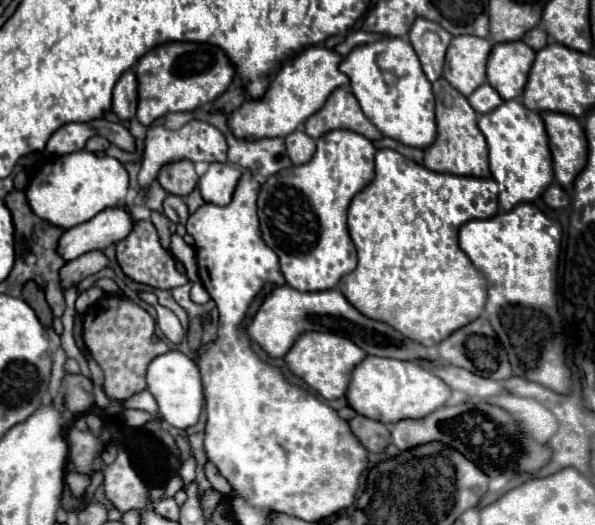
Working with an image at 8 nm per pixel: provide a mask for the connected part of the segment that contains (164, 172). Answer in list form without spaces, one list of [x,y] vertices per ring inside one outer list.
[[[176,160],[176,162],[162,166],[162,170],[158,174],[158,182],[162,184],[162,188],[166,192],[186,196],[194,190],[198,176],[196,176],[194,164],[190,160]]]

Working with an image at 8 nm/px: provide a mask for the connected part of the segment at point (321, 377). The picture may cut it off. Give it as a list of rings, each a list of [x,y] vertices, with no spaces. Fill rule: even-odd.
[[[306,332],[294,342],[284,360],[290,372],[302,378],[320,396],[324,396],[326,400],[336,400],[344,396],[346,386],[350,382],[350,372],[364,356],[366,352],[344,336],[336,336],[330,332]]]

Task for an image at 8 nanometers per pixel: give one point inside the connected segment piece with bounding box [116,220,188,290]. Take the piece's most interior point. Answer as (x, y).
(142, 258)

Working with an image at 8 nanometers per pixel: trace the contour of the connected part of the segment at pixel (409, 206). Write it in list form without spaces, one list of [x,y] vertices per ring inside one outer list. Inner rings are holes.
[[[390,148],[376,152],[374,170],[372,182],[352,198],[348,208],[348,230],[358,250],[358,266],[340,280],[338,288],[364,316],[392,326],[422,346],[436,346],[438,340],[484,312],[486,280],[460,250],[458,230],[468,220],[490,218],[498,212],[498,184],[492,178],[432,172]]]

